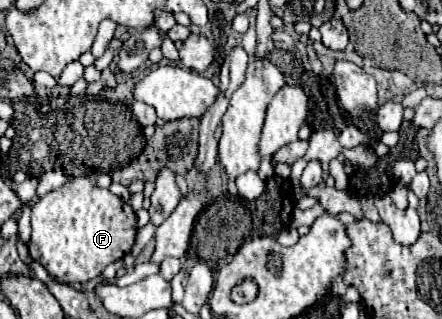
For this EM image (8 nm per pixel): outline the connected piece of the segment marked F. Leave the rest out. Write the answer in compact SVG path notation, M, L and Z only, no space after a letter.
M86 176L48 192L32 208L30 254L64 284L82 284L100 276L108 264L130 252L134 238L136 214L130 204L106 188L92 186Z

